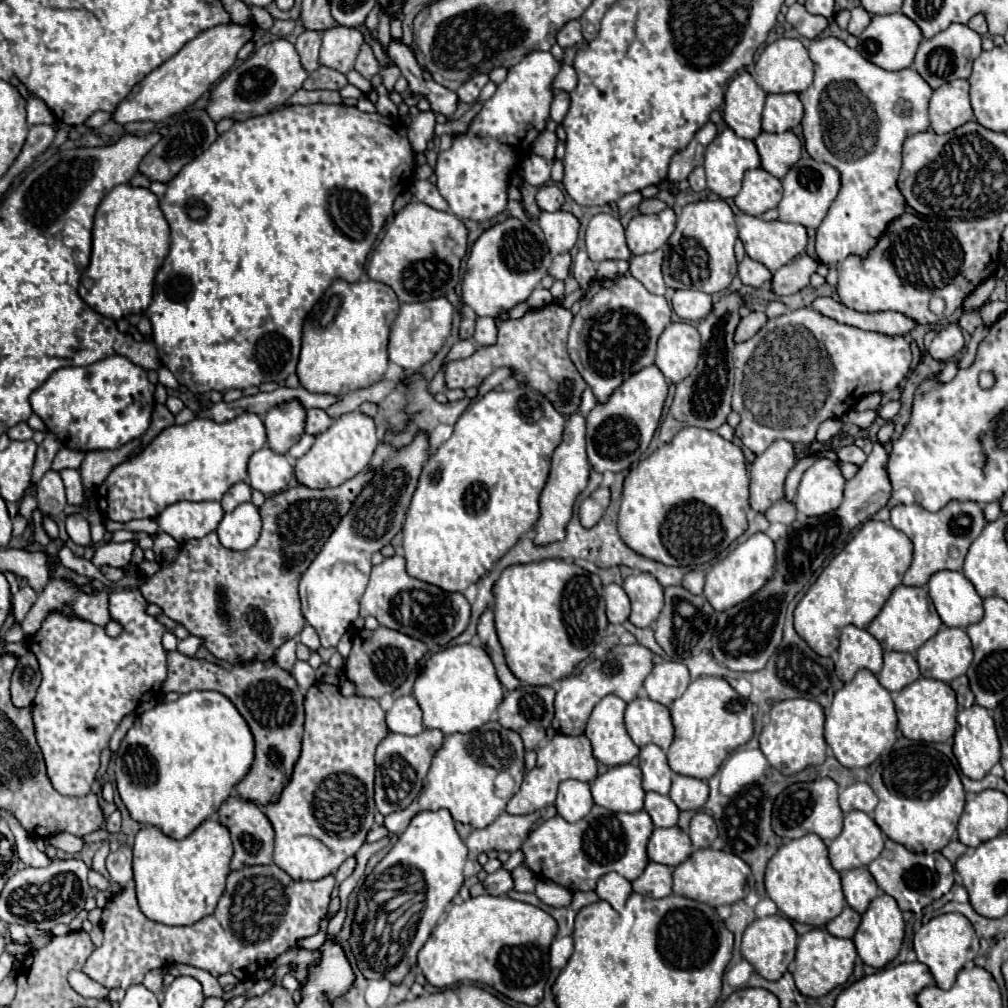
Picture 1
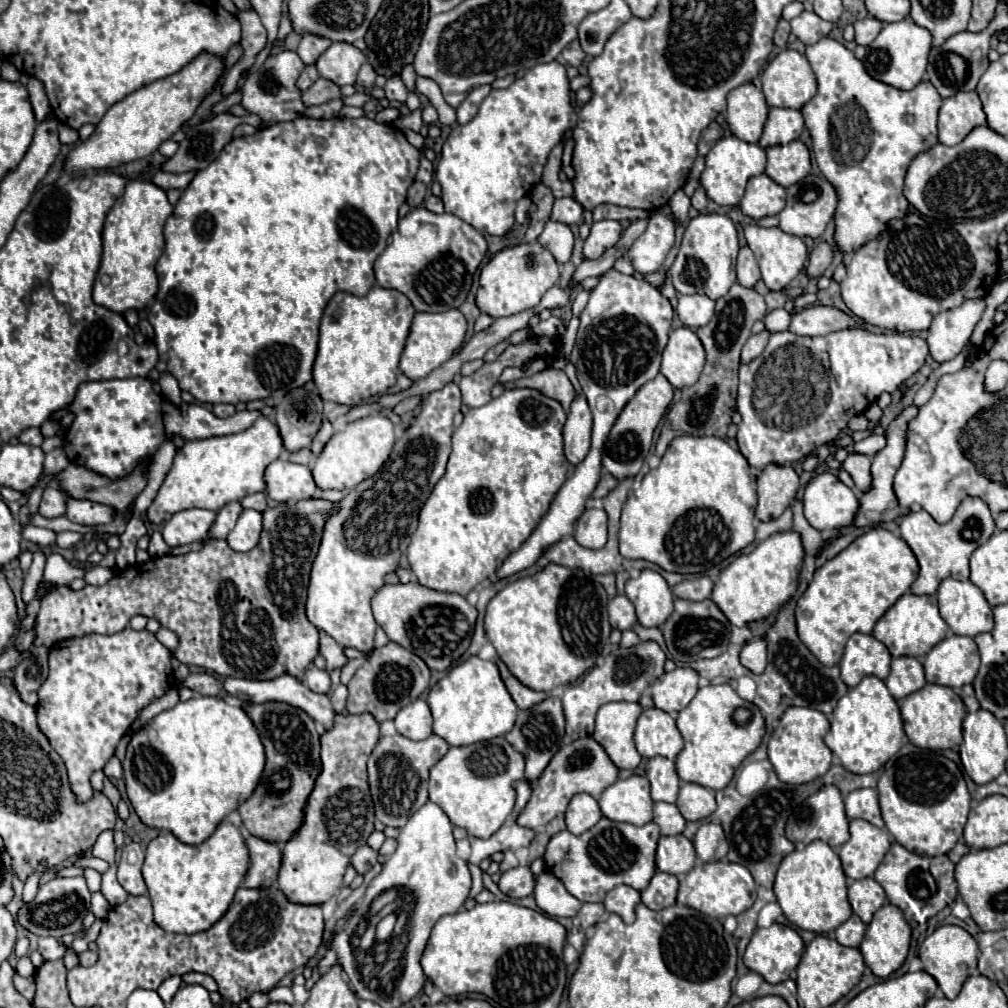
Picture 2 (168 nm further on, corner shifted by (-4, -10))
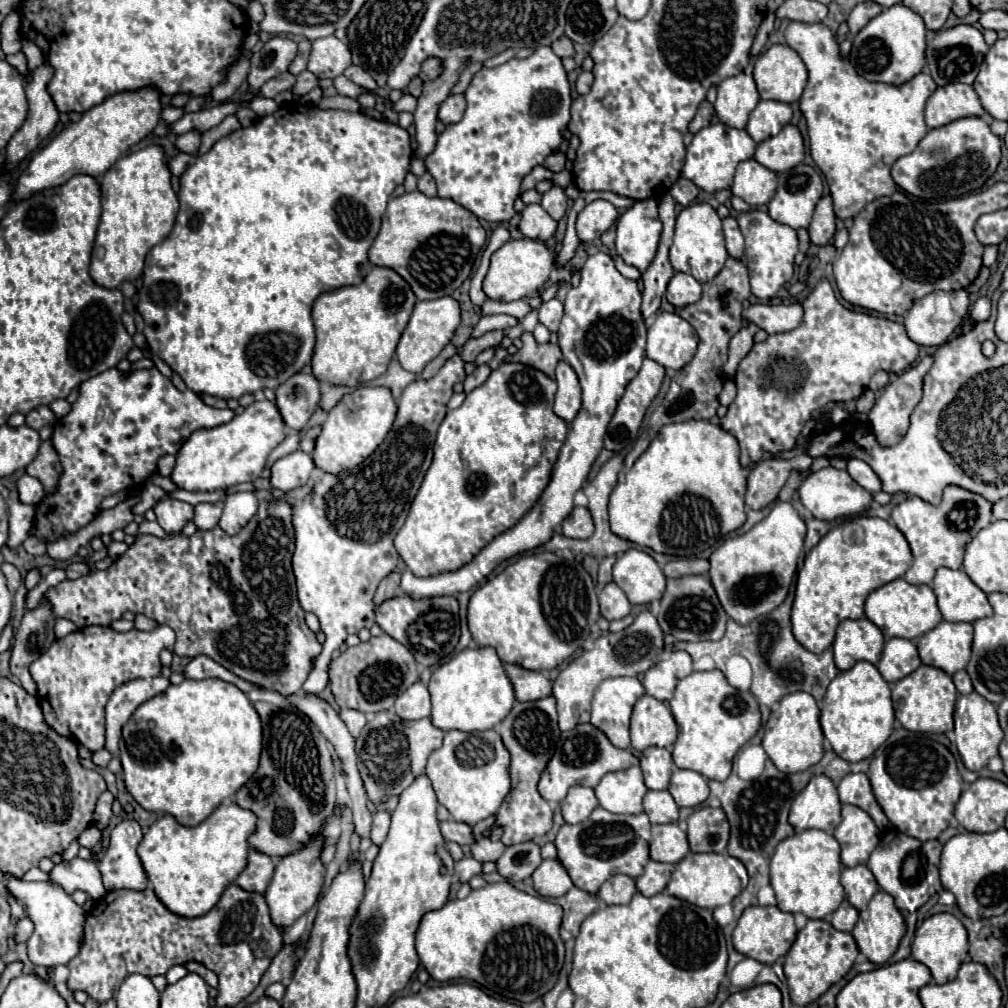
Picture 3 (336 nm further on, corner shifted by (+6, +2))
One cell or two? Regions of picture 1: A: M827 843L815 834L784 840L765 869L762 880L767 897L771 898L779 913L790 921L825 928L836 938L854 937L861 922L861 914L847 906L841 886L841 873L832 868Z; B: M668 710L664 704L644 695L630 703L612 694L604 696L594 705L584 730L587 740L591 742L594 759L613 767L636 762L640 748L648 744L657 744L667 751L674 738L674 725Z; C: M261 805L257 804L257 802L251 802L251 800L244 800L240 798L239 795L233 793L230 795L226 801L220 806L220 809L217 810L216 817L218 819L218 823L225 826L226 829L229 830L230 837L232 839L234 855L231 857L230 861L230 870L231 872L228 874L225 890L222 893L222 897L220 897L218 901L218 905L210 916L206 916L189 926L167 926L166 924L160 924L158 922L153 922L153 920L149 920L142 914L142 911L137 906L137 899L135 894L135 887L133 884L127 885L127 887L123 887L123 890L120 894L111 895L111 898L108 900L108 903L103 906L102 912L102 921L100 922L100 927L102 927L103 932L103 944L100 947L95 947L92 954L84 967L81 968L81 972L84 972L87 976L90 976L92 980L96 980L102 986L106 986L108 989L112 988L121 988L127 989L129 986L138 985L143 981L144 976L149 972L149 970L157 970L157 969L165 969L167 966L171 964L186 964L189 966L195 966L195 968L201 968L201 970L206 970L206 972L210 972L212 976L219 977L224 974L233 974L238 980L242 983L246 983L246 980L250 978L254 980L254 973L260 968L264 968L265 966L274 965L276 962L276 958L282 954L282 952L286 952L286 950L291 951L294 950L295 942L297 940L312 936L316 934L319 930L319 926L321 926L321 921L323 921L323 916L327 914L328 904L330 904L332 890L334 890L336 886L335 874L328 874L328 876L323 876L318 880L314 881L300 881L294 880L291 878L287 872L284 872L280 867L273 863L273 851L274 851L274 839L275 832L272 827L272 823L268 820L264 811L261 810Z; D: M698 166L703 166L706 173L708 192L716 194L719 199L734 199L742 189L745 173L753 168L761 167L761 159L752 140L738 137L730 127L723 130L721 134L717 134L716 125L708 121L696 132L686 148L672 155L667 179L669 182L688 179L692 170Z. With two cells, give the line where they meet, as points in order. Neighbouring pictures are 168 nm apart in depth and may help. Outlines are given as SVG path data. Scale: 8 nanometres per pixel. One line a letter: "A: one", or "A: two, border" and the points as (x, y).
A: two, border (846, 906), (834, 917), (823, 927)
B: two, border (627, 703), (622, 715), (622, 721), (629, 737), (640, 747)
C: two, border (272, 863), (246, 865), (231, 871)
D: two, border (717, 134), (705, 148), (703, 165)

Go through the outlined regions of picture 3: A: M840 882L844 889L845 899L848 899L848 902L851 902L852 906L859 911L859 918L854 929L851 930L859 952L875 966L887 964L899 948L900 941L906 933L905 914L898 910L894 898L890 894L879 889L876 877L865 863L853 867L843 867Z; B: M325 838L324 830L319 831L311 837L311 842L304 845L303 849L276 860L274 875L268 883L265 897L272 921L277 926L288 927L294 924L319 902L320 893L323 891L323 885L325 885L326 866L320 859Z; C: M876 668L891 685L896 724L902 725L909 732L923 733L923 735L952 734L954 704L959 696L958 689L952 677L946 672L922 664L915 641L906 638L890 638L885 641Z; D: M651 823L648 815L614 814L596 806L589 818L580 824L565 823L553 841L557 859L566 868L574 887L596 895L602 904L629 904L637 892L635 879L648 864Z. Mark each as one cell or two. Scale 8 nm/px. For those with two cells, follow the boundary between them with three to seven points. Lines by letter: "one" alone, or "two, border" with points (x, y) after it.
A: two, border (879, 889), (871, 897), (867, 906), (859, 911)
B: one
C: two, border (921, 663), (906, 676), (890, 684)
D: two, border (634, 879), (625, 873), (615, 873), (595, 894)

